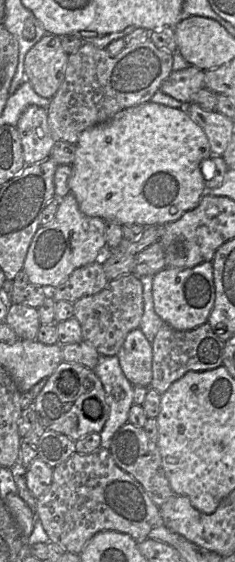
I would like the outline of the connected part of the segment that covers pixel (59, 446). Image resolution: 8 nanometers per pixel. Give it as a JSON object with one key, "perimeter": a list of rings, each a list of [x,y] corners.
{"perimeter":[[[43,430],[37,445],[37,457],[54,468],[68,459],[75,451],[75,441],[64,434]]]}

